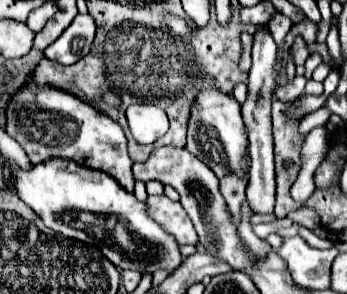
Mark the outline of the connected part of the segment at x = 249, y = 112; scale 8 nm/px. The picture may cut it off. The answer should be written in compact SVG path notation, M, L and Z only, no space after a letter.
M267 25L255 33L253 43L253 65L249 71L247 83L247 99L243 103L243 119L251 125L249 133L249 153L251 153L251 179L247 185L247 203L251 211L265 215L273 213L275 207L275 173L273 173L273 137L271 137L271 89L275 89L275 81L271 81L271 69L275 69L275 53L277 45Z

